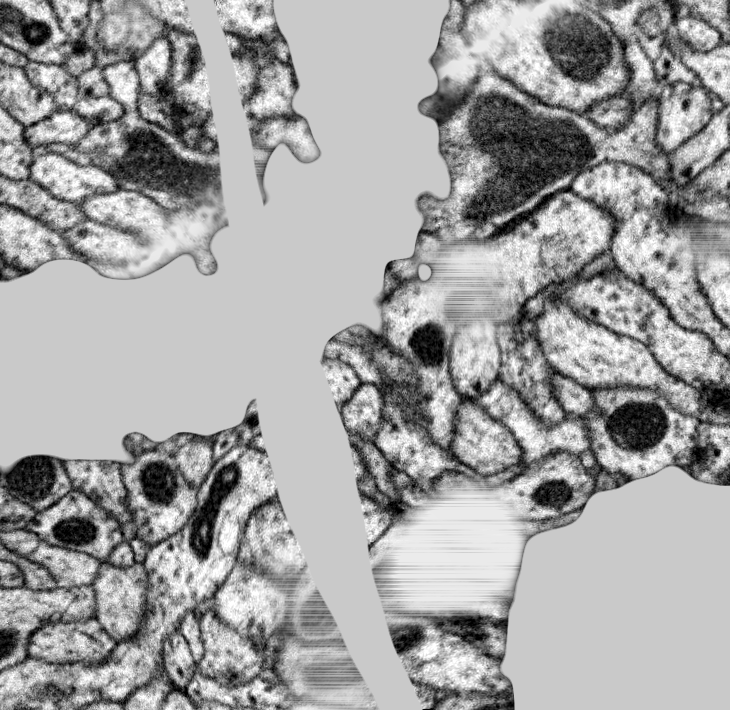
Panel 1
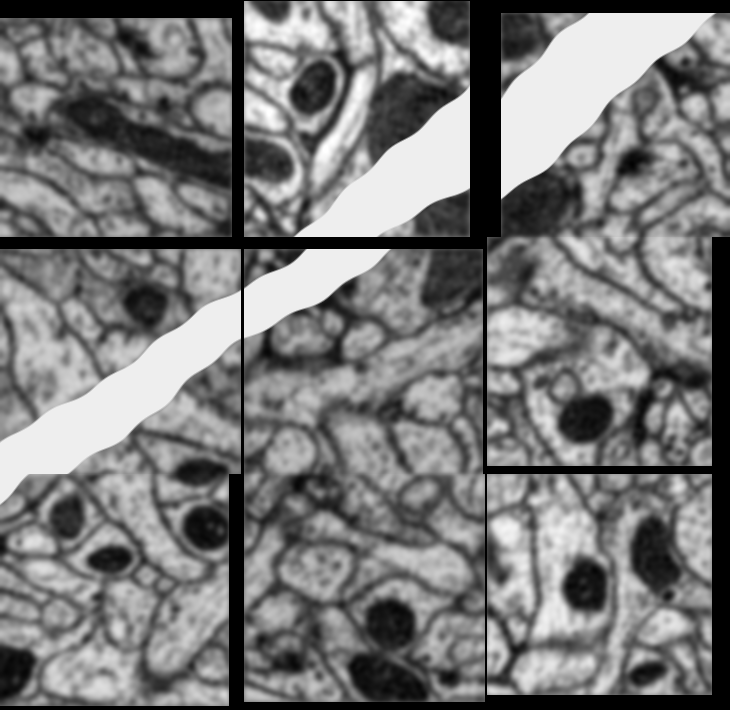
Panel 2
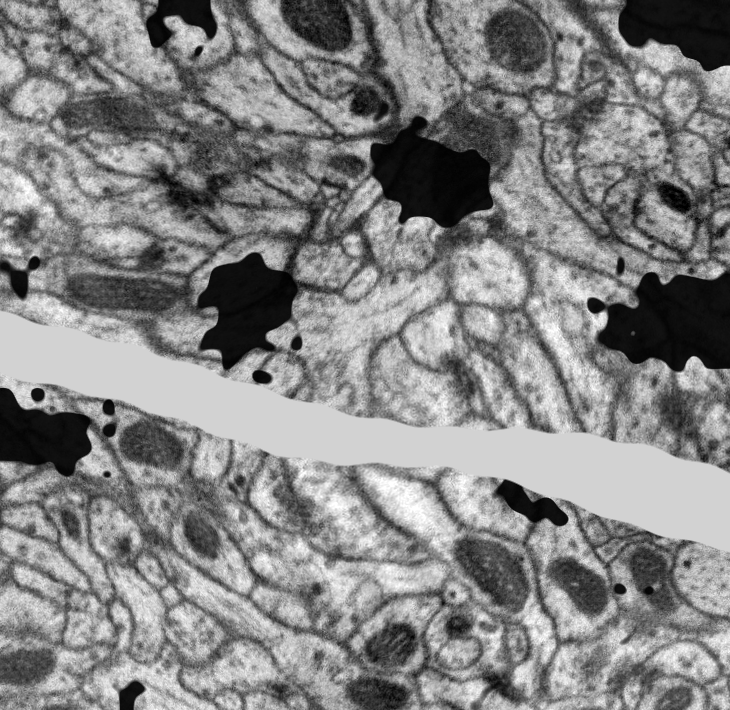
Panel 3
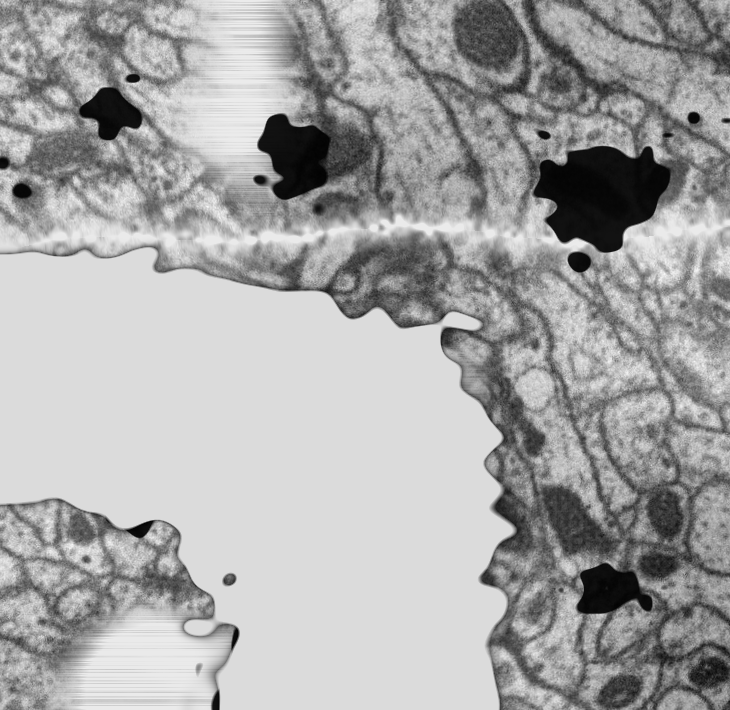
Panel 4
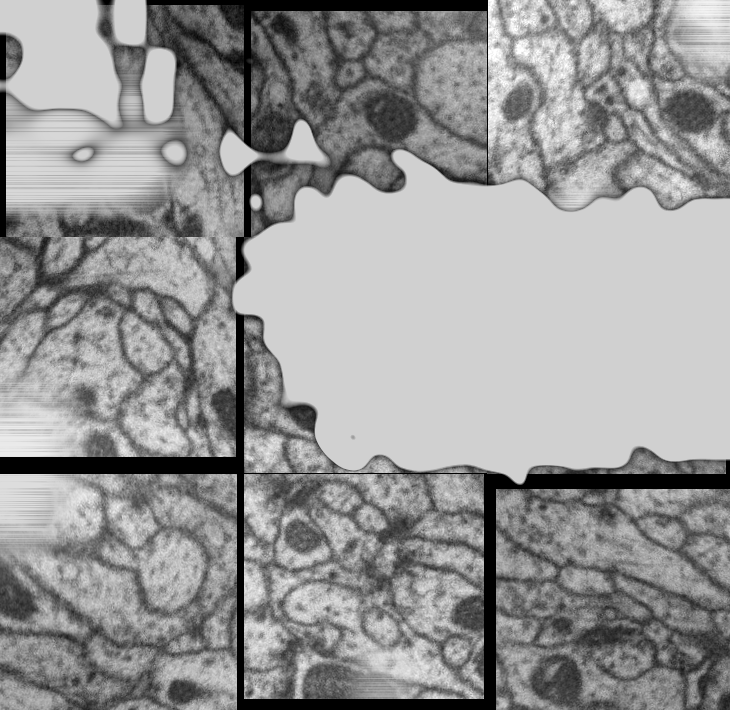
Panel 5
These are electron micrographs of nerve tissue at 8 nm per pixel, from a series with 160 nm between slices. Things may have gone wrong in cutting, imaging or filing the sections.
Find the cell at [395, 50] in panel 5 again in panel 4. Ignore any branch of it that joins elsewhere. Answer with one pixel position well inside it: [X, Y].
[661, 514]

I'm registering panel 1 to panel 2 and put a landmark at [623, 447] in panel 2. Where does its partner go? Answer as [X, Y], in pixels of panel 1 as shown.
[676, 453]

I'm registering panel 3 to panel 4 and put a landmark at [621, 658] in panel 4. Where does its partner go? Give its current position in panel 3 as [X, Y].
[595, 686]

